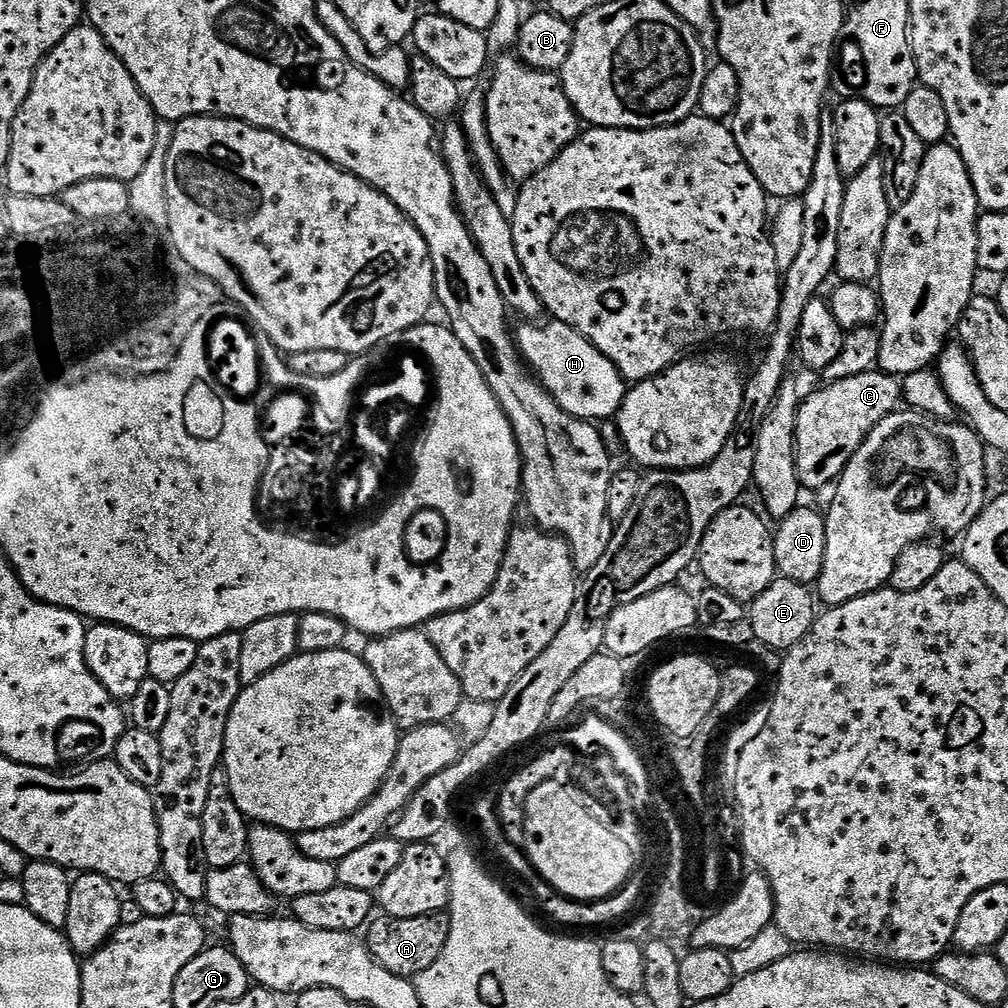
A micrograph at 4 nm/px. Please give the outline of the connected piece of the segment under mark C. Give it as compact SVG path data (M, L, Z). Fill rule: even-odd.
M879 370L854 374L854 378L833 380L823 385L816 396L805 395L800 402L796 427L796 465L798 478L805 489L835 485L846 470L858 446L882 418L897 411L902 404L902 384L897 377ZM840 412L840 420L836 420Z

